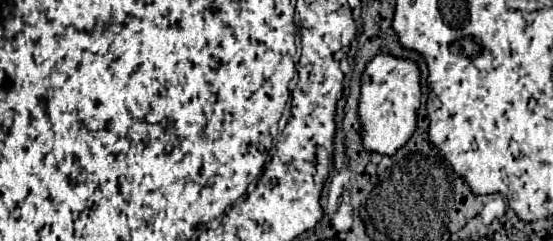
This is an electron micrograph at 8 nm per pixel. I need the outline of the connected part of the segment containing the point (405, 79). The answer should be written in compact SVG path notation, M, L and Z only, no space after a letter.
M377 55L371 59L361 75L359 95L359 125L361 143L369 153L393 155L401 149L417 127L419 109L419 69L411 59L397 59L393 55Z

